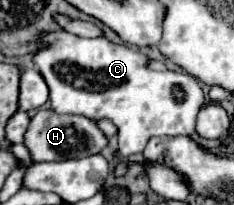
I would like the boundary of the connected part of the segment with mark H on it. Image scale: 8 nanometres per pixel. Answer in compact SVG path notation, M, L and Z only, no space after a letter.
M40 108L28 124L28 130L24 134L24 146L30 152L32 164L38 162L62 162L72 158L88 158L94 154L102 154L104 148L108 148L106 134L98 128L98 124L86 116L68 116L68 114L56 114L54 110Z

